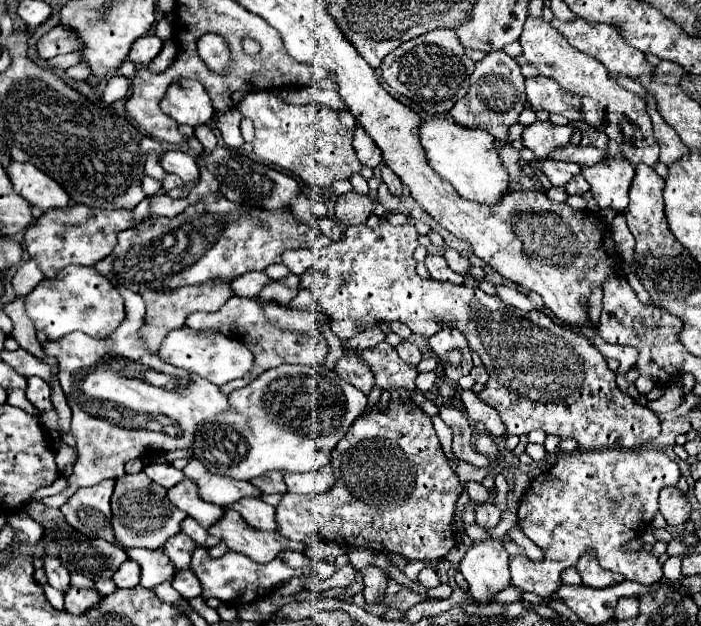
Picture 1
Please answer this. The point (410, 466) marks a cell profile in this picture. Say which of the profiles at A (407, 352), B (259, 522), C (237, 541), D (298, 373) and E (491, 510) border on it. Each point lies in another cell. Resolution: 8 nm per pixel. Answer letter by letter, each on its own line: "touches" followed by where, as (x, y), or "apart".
A: apart
B: touches (275, 519)
C: touches (290, 538)
D: touches (343, 437)
E: apart

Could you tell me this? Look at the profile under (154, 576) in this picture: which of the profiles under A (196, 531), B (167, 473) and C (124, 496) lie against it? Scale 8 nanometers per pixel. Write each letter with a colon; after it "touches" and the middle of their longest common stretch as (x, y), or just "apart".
A: apart
B: apart
C: touches (143, 547)

